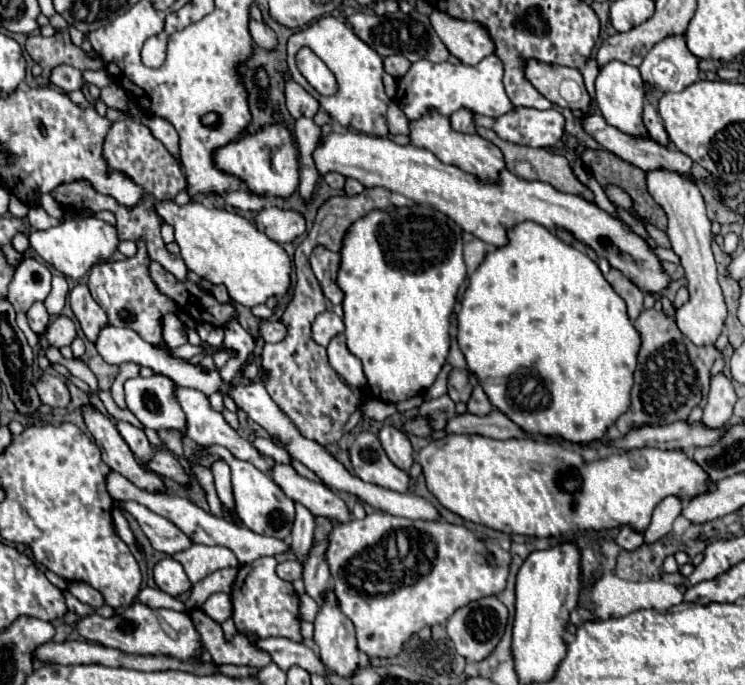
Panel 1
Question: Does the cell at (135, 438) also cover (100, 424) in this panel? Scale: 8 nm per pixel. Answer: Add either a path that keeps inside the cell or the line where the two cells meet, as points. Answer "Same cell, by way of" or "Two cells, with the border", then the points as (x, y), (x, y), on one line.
Two cells, with the border (117, 424), (120, 436), (124, 438), (130, 450), (135, 454), (135, 457), (145, 465)

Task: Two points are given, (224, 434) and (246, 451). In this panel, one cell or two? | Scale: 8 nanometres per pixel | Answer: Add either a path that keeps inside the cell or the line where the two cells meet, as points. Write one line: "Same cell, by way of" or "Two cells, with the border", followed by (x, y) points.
Same cell, by way of (233, 440)

